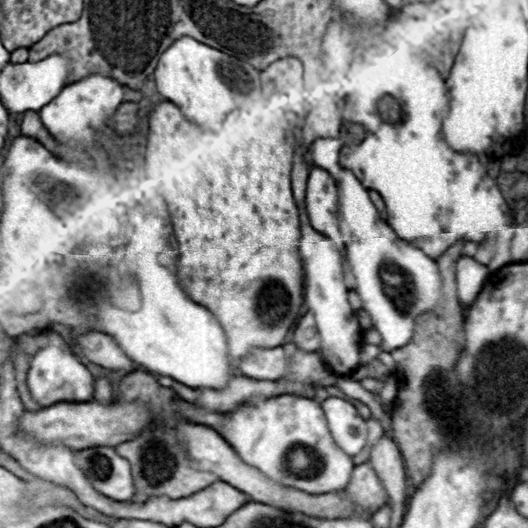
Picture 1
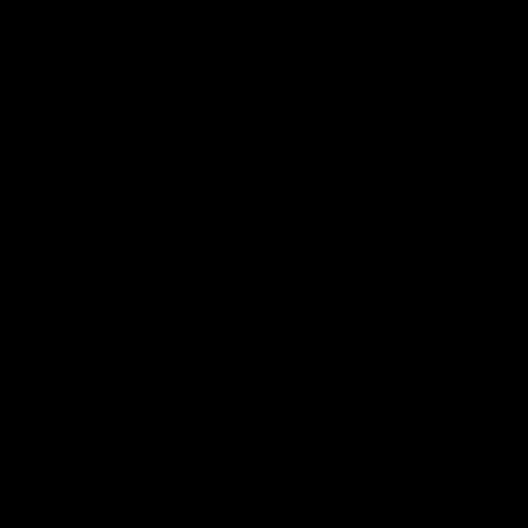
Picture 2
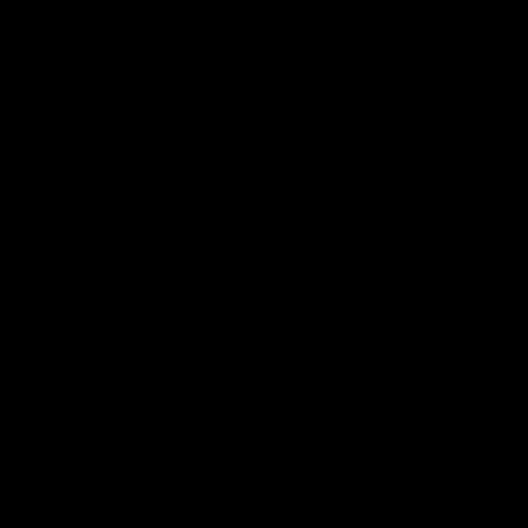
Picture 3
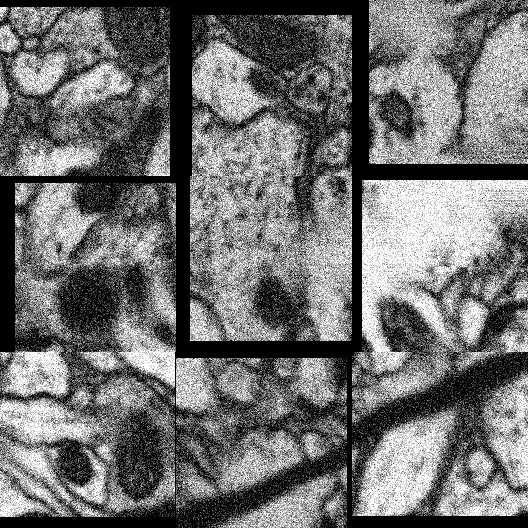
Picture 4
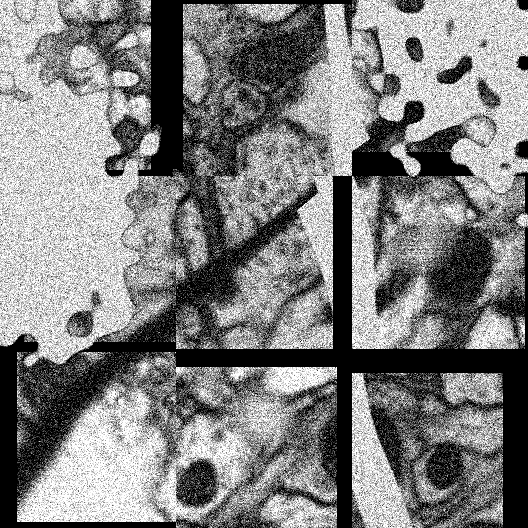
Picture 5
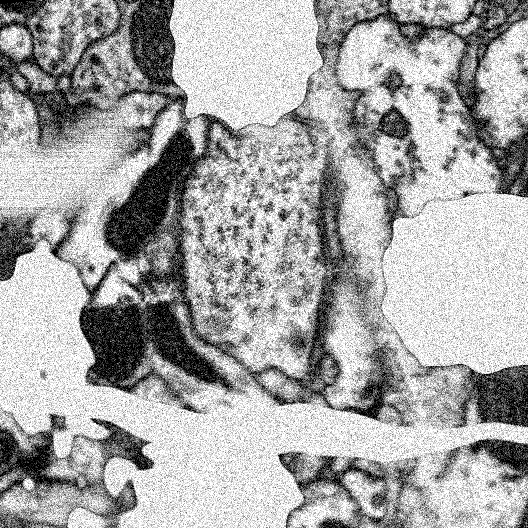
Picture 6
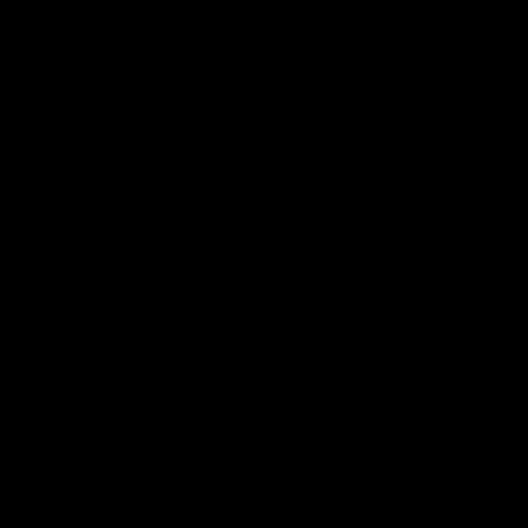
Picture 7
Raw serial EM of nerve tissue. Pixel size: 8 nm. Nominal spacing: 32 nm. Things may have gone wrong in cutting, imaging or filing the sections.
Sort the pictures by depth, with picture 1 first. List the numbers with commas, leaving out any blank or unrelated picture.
1, 4, 5, 6

